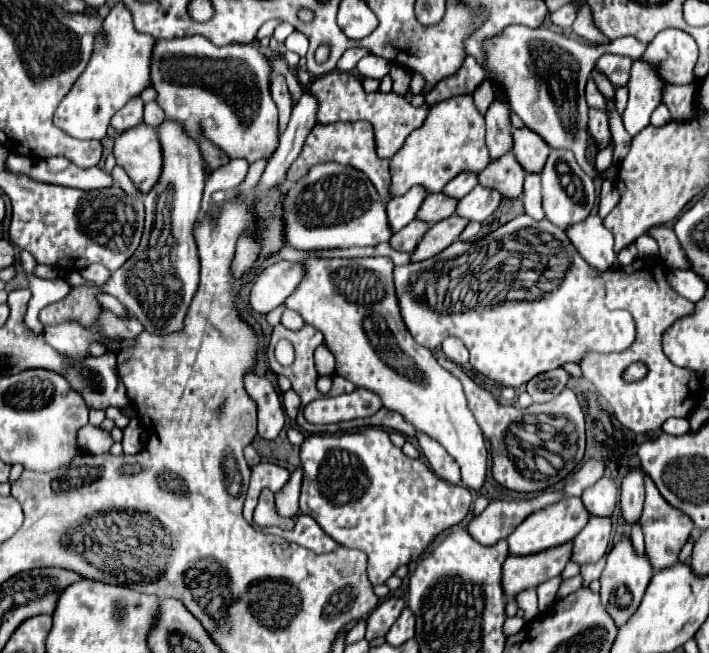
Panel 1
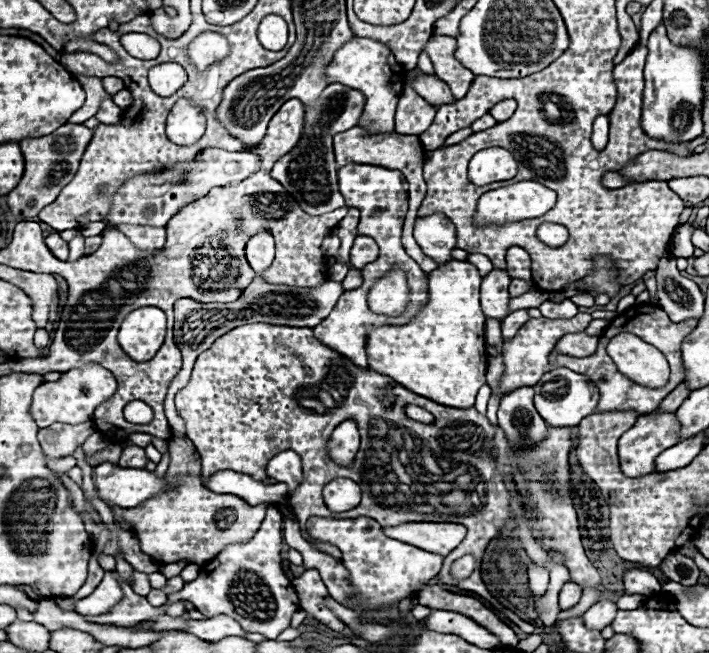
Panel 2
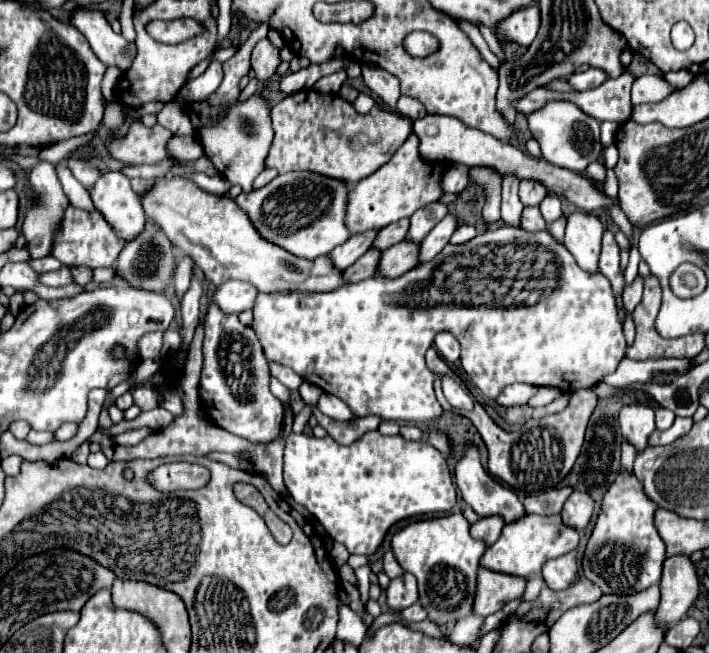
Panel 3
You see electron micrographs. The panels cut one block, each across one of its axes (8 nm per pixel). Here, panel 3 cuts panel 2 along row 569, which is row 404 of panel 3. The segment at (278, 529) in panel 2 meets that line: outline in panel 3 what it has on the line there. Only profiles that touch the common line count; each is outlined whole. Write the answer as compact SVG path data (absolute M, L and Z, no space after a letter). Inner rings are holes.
M210 306L206 314L206 338L204 338L204 366L202 366L202 378L198 386L200 394L200 408L204 416L208 416L216 426L242 436L250 442L270 442L278 436L282 428L282 418L284 418L284 406L282 402L272 396L268 388L270 380L270 370L266 356L262 354L262 346L250 326L244 326L238 316L222 314L218 306Z

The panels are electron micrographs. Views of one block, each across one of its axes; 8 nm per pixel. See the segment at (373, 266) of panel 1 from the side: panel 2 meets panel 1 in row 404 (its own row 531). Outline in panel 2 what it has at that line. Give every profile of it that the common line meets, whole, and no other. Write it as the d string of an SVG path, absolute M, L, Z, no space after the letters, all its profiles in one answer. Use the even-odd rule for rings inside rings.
M408 522L384 528L384 534L422 550L448 556L464 540L466 528L454 522Z

